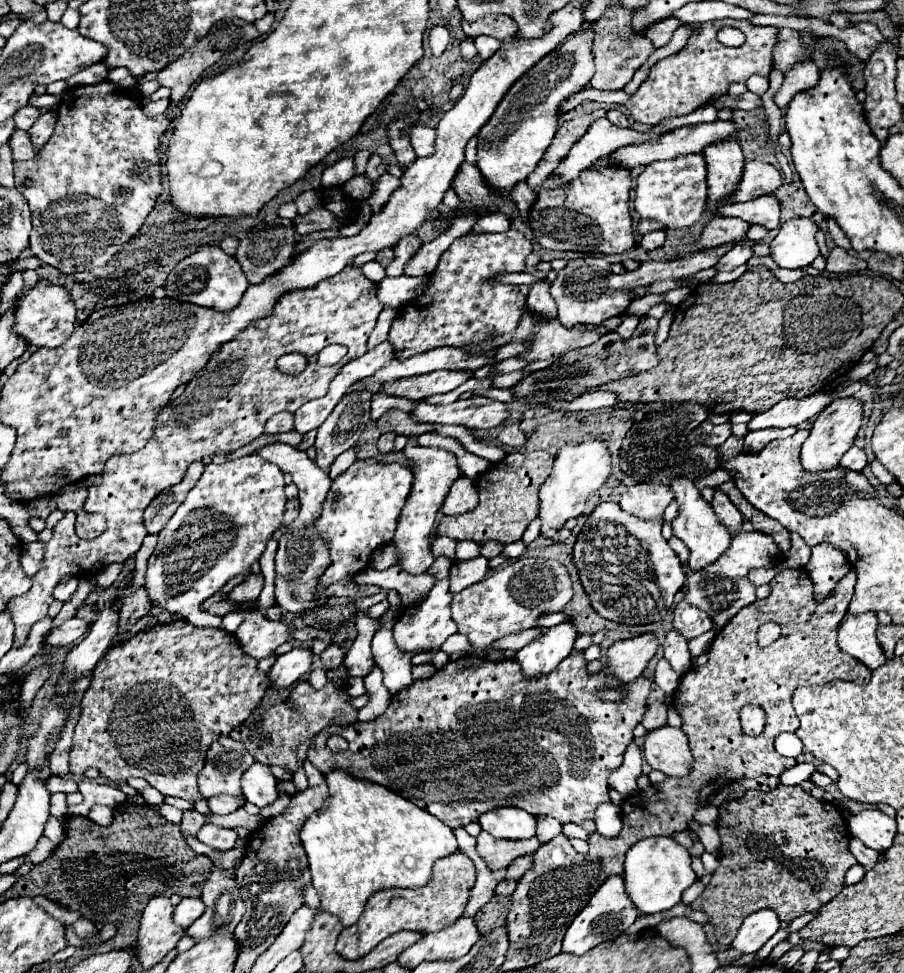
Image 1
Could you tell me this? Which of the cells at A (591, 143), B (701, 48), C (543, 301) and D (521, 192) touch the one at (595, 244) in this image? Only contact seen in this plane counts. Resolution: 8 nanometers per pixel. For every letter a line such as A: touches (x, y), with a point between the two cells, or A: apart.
A: touches (575, 179)
B: apart
C: apart
D: touches (531, 208)

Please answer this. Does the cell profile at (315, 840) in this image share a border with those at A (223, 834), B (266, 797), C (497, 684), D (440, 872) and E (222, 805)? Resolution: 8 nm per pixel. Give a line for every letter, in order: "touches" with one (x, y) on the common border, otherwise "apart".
A: apart
B: apart
C: touches (393, 791)
D: touches (400, 887)
E: apart

